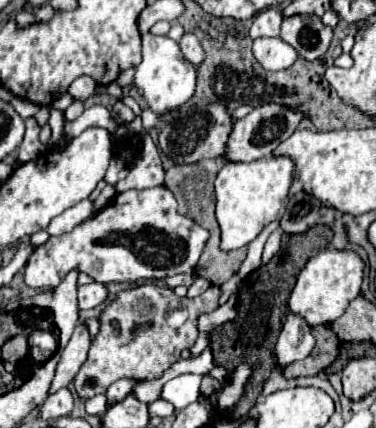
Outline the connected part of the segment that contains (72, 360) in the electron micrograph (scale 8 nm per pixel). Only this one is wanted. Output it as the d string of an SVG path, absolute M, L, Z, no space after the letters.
M79 323L77 329L73 331L73 337L67 343L67 347L61 353L61 361L57 365L55 379L51 383L51 391L49 393L55 393L57 389L67 387L73 381L73 377L77 375L77 371L81 369L81 365L87 359L87 351L91 347L91 341L93 339L89 335L87 325L85 323Z

